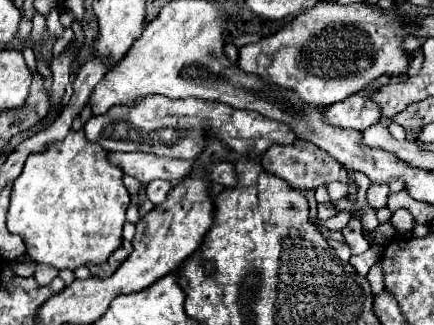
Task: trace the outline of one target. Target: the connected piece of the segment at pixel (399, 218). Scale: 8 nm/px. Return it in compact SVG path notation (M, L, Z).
M399 209L399 211L395 211L393 217L391 217L391 221L393 221L395 229L397 229L397 235L401 235L401 233L409 233L409 231L415 227L415 219L413 219L413 215L411 215L407 209Z

